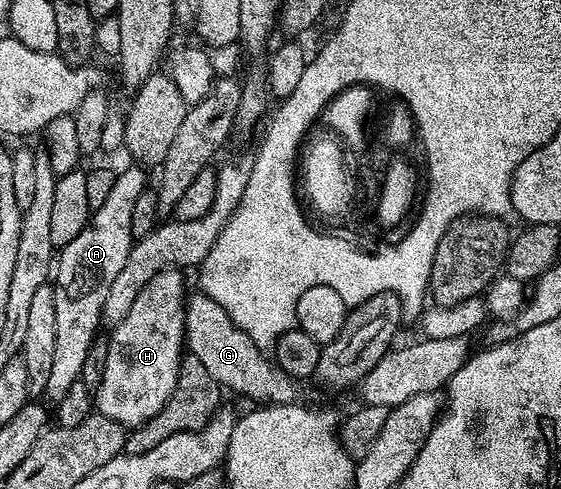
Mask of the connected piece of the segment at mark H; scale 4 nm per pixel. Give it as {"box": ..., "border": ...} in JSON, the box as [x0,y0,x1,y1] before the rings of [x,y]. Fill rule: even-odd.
{"box":[94,267,185,427],"border":[[[169,267],[154,275],[138,299],[126,311],[126,319],[114,326],[108,342],[106,371],[102,383],[94,390],[94,405],[102,415],[125,427],[135,427],[154,419],[170,399],[178,383],[180,359],[185,356],[184,277],[179,268]]]}

